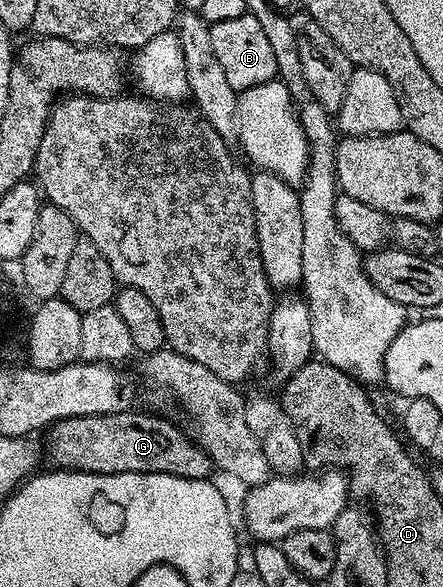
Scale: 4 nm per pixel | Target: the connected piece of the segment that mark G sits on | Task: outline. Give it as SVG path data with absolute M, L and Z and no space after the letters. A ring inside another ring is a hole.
M126 410L121 413L109 413L109 414L98 414L97 416L81 416L80 418L66 418L60 422L55 423L54 426L50 427L49 435L51 434L51 443L45 446L45 454L52 458L54 465L60 470L80 470L86 474L124 474L125 472L137 472L142 474L165 474L165 475L177 475L182 478L189 479L208 479L213 472L214 464L210 457L200 446L195 443L190 437L189 439L185 436L184 432L177 428L173 423L147 414L145 412L133 412L134 410Z

